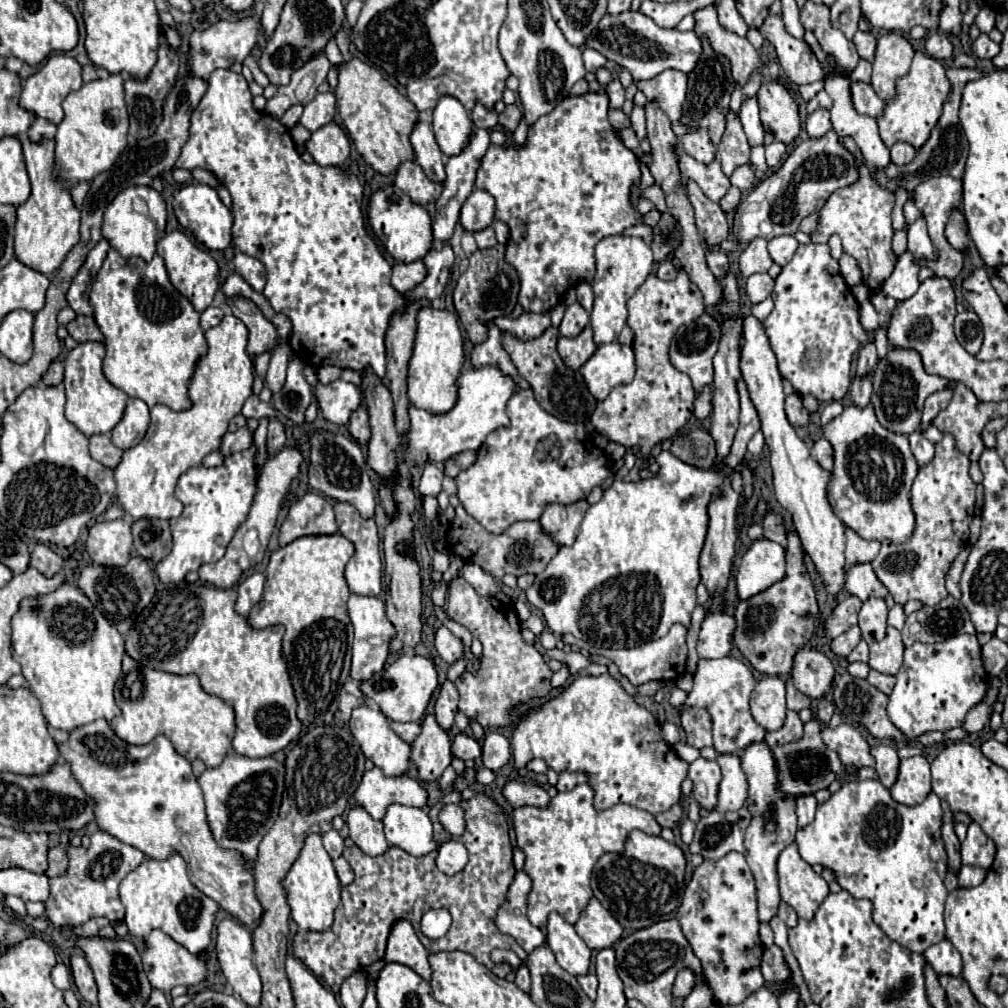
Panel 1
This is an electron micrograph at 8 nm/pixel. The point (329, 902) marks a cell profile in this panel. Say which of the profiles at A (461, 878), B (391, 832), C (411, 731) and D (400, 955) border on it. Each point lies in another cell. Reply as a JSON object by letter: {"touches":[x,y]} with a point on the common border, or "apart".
{"A":{"touches":[333,917]},"B":"apart","C":"apart","D":"apart"}

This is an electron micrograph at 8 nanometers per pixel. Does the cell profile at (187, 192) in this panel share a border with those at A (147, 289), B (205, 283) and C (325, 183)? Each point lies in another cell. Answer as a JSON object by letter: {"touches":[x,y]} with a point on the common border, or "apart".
{"A":"apart","B":{"touches":[199,245]},"C":{"touches":[232,224]}}

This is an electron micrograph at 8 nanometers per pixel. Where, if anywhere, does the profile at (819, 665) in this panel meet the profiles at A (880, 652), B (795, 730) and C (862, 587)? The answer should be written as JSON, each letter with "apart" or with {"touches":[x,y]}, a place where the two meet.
{"A":"apart","B":"apart","C":"apart"}

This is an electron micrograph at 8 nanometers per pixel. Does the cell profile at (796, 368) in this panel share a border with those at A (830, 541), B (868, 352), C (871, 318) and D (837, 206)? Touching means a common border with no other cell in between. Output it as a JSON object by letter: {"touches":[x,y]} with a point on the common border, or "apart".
{"A":{"touches":[772,349]},"B":{"touches":[856,355]},"C":{"touches":[860,322]},"D":{"touches":[818,242]}}

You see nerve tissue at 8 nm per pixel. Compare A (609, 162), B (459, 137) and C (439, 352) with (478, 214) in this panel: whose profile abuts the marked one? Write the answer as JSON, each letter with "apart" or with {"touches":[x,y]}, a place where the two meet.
{"A":{"touches":[492,197]},"B":"apart","C":"apart"}

